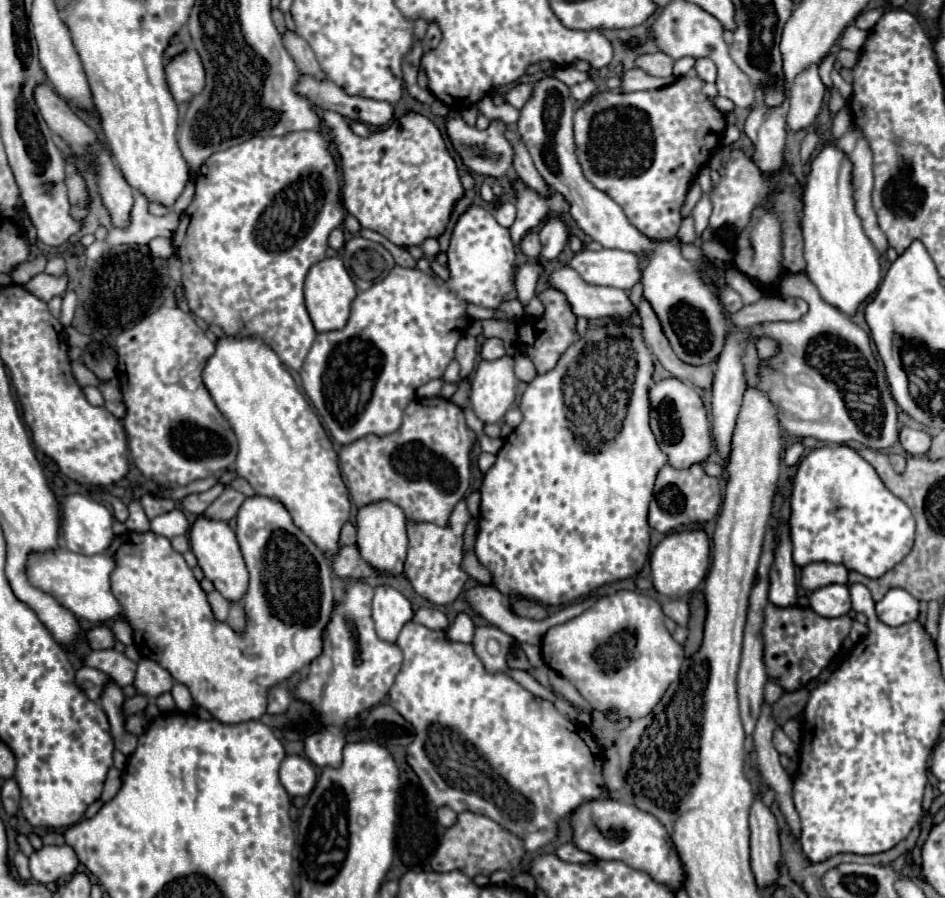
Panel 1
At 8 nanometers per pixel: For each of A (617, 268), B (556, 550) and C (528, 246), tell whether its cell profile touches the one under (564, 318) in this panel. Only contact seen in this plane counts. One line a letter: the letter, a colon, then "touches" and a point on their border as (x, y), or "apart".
A: apart
B: touches (559, 358)
C: apart

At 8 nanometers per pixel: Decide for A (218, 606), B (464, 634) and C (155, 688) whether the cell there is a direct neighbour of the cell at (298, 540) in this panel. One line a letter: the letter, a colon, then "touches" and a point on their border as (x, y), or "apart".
A: touches (212, 611)
B: apart
C: touches (162, 666)

